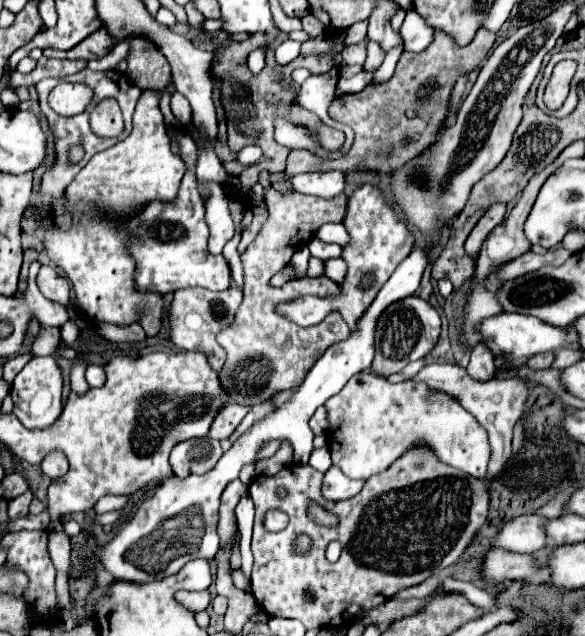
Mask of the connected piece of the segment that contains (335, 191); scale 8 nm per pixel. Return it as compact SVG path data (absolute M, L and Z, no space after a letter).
M340 171L302 173L302 175L292 177L292 183L298 193L316 195L322 199L334 199L340 193L344 193L344 179L346 179L346 175Z

